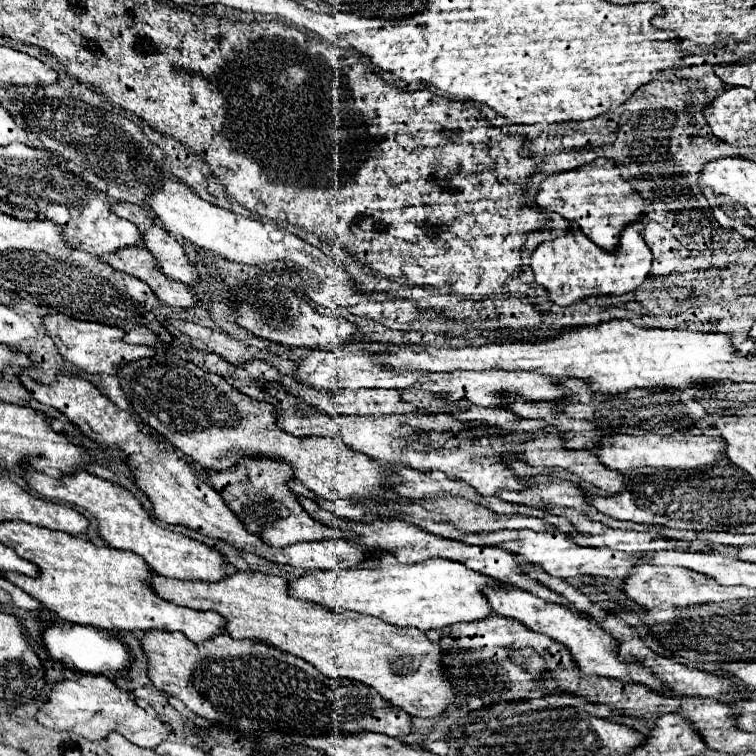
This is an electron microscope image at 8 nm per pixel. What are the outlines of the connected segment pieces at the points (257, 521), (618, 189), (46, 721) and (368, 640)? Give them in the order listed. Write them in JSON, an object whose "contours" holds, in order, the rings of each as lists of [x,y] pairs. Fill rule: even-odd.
{"contours":[[[[241,457],[241,461],[225,473],[217,473],[217,471],[209,471],[211,481],[215,491],[227,501],[227,505],[235,511],[235,515],[239,517],[239,521],[245,525],[245,529],[257,537],[261,537],[267,545],[271,547],[287,547],[299,541],[323,541],[323,539],[345,539],[345,541],[359,541],[361,545],[361,537],[351,533],[351,531],[337,531],[337,529],[327,529],[327,525],[319,525],[319,521],[315,521],[297,501],[297,495],[293,491],[287,489],[287,481],[293,479],[293,469],[287,461],[277,461],[277,459],[267,459],[267,457]]],[[[599,157],[579,169],[547,175],[547,179],[541,181],[539,191],[531,195],[531,199],[541,209],[555,211],[567,221],[575,221],[595,245],[609,251],[613,251],[619,243],[619,233],[623,231],[623,227],[637,221],[639,215],[645,213],[645,201],[631,187],[631,183],[621,177],[617,165],[605,157]]],[[[79,673],[79,679],[75,681],[65,679],[61,683],[55,683],[49,693],[49,701],[37,711],[35,717],[45,727],[75,733],[89,741],[103,741],[107,733],[119,731],[131,743],[147,749],[153,749],[171,735],[167,723],[161,721],[159,715],[149,715],[147,709],[139,707],[129,691],[119,689],[105,675],[91,675],[91,673]]],[[[237,571],[235,575],[229,575],[217,583],[205,583],[205,581],[179,581],[169,577],[153,577],[151,585],[155,593],[167,601],[173,601],[175,605],[201,609],[201,611],[217,611],[227,619],[227,633],[233,639],[253,639],[259,643],[267,643],[271,647],[277,647],[279,651],[287,651],[295,657],[305,659],[311,663],[317,671],[321,671],[327,677],[333,679],[355,679],[365,685],[371,685],[377,689],[377,693],[387,699],[389,703],[401,707],[413,717],[439,717],[447,711],[449,705],[457,701],[455,685],[447,677],[447,671],[443,667],[443,651],[439,647],[431,647],[431,639],[425,637],[419,629],[399,629],[395,625],[387,625],[385,621],[379,621],[375,617],[357,615],[351,611],[335,613],[327,611],[323,605],[315,605],[311,601],[293,599],[287,593],[287,581],[275,575],[265,575],[259,571]]]]}

